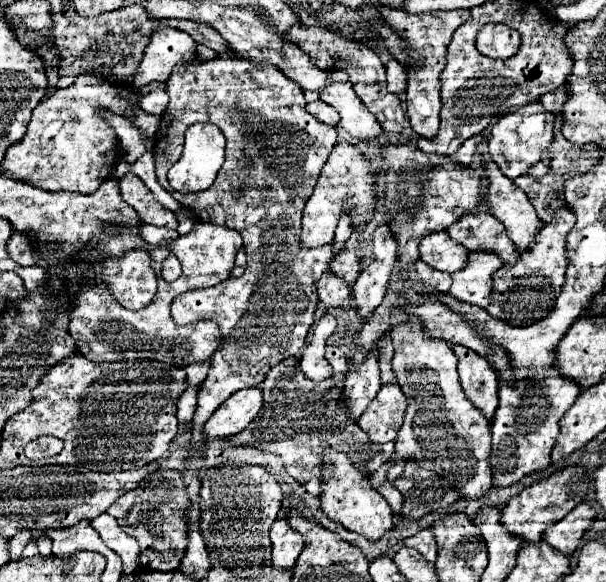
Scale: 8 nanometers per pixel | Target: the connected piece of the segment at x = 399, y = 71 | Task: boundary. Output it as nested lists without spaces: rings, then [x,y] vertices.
[[[391,58],[387,62],[385,70],[387,70],[387,90],[393,92],[393,94],[405,92],[405,88],[407,88],[407,82],[405,82],[405,78],[407,78],[405,66],[401,62],[397,62],[395,58]]]

